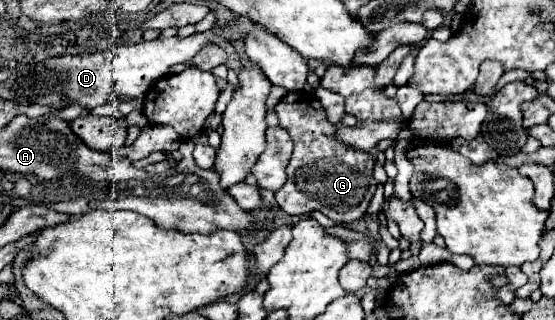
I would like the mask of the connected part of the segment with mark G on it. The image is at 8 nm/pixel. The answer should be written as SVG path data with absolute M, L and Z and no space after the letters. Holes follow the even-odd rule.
M308 91L286 93L276 105L280 125L288 129L294 141L294 153L286 167L286 185L274 193L276 203L288 215L306 217L312 211L328 215L336 223L350 223L362 219L368 211L370 199L376 191L376 181L372 177L374 157L360 149L350 149L334 137L334 125L328 121L318 97ZM294 183L308 183L308 189L294 187Z

